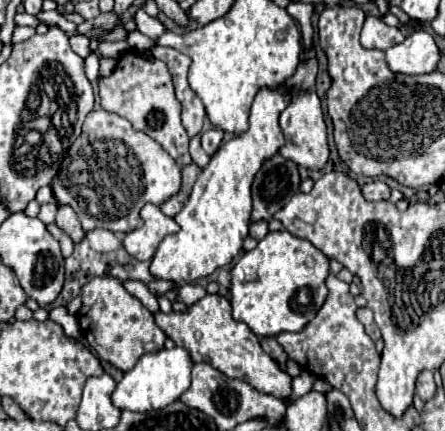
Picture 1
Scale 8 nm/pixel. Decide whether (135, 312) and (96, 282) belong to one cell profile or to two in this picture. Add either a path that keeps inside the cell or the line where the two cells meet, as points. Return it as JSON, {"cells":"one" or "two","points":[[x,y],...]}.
{"cells":"one","points":[[117,308]]}

